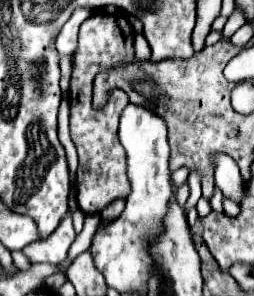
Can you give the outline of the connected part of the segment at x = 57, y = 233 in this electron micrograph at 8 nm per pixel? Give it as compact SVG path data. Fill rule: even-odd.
M74 190L70 192L70 202L68 202L70 210L68 216L60 222L60 226L52 232L52 236L44 238L42 242L34 242L28 244L22 252L24 256L36 264L36 262L48 262L48 264L60 264L66 258L68 248L72 246L72 242L76 240L76 232L72 223L72 212L78 209L76 198L74 198Z

